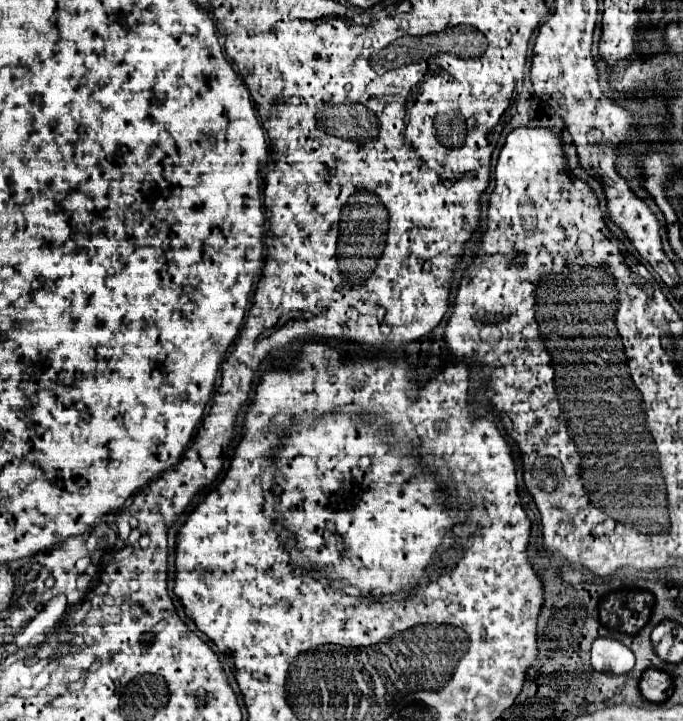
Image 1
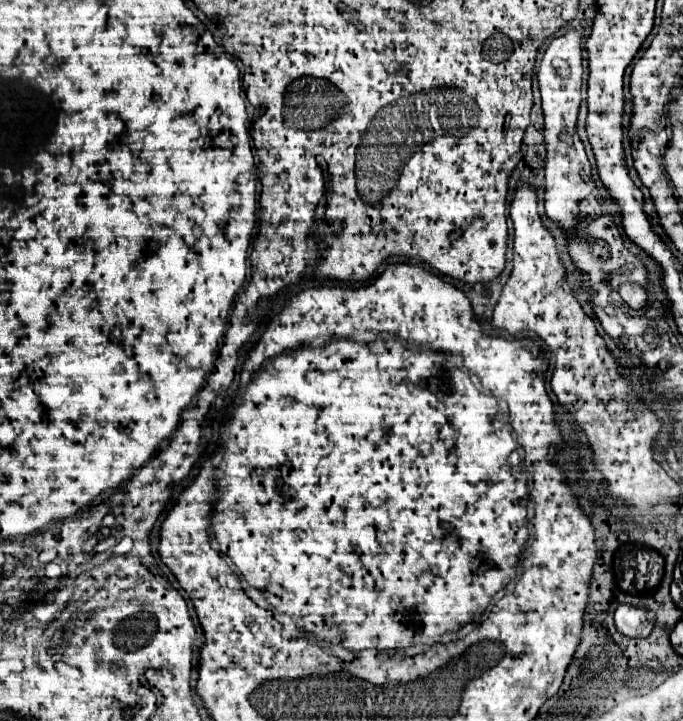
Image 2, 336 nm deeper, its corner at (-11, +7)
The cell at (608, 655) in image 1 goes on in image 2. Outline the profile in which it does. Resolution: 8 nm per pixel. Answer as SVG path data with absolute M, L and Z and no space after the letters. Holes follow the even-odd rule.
M620 604L614 612L614 626L620 634L628 638L646 638L654 626L652 620L648 620L648 610L634 608L628 604Z

